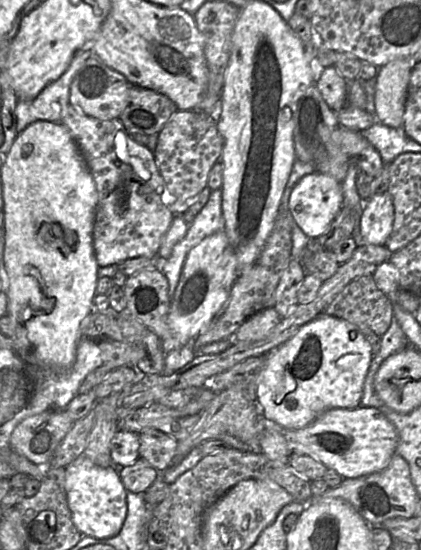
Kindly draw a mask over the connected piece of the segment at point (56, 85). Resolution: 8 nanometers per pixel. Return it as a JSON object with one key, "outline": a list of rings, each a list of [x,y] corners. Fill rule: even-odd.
{"outline":[[[89,47],[78,50],[66,71],[49,83],[34,99],[18,99],[16,107],[17,133],[38,120],[61,122],[69,105],[70,86],[75,74],[94,56]]]}

